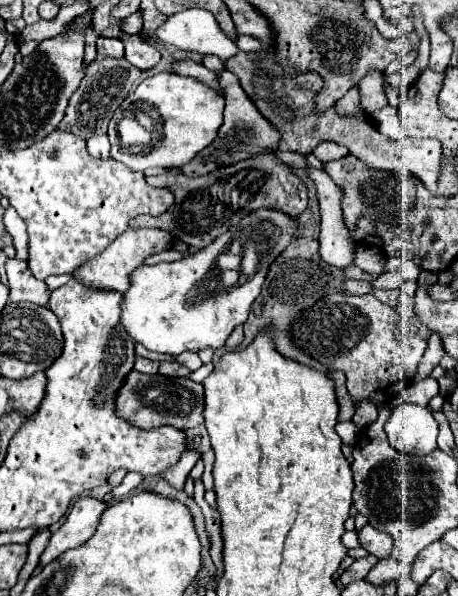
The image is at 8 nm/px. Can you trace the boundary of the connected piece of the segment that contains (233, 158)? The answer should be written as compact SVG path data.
M222 71L220 85L224 87L224 93L226 93L224 95L226 97L224 125L220 127L218 137L210 147L200 151L200 155L196 155L196 159L192 159L192 163L186 163L184 167L180 167L186 177L200 177L204 173L214 171L216 167L226 167L226 165L250 159L250 157L262 153L264 147L272 147L272 151L278 149L276 141L280 139L280 135L276 135L276 129L270 127L270 123L260 115L260 111L256 111L254 103L248 99L248 95L244 95L244 91L240 91L236 77L230 71Z

